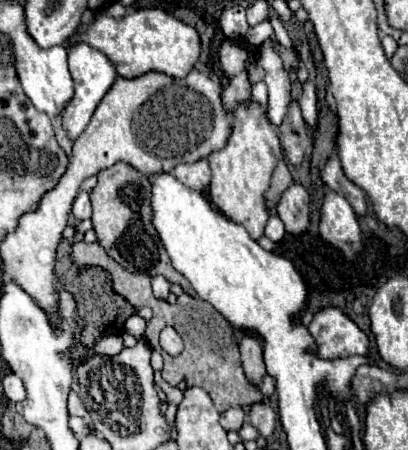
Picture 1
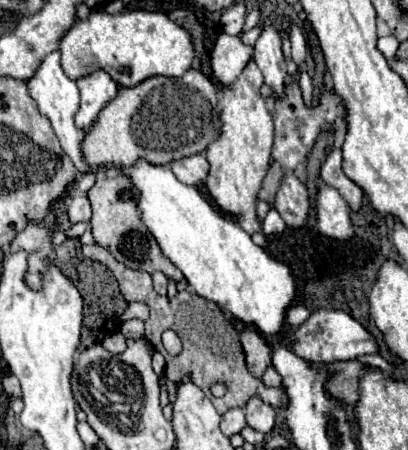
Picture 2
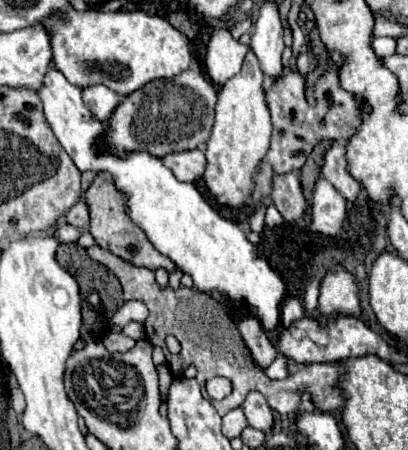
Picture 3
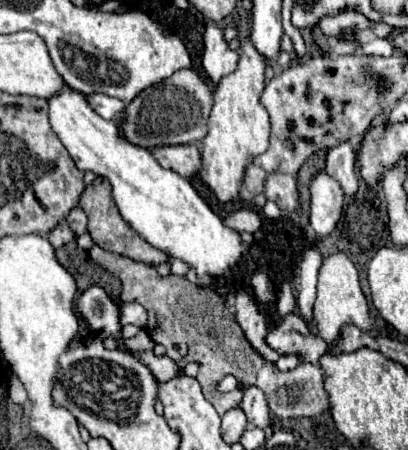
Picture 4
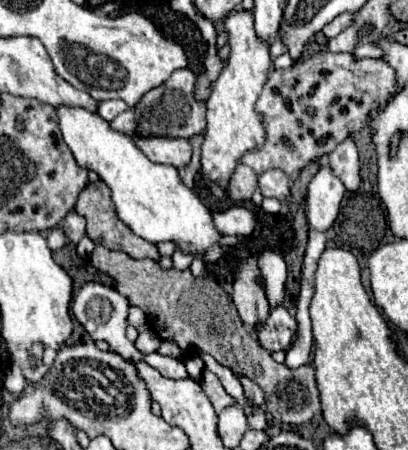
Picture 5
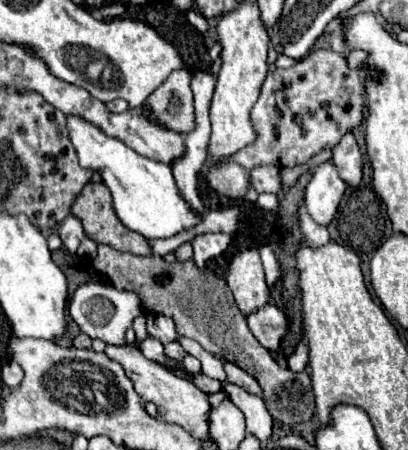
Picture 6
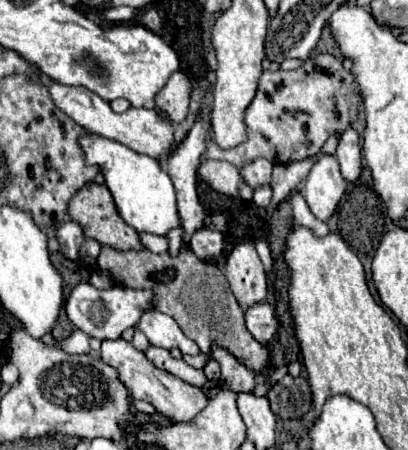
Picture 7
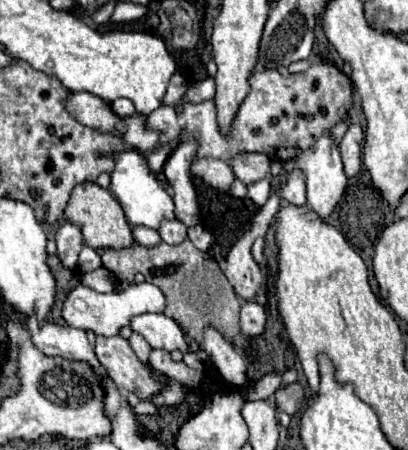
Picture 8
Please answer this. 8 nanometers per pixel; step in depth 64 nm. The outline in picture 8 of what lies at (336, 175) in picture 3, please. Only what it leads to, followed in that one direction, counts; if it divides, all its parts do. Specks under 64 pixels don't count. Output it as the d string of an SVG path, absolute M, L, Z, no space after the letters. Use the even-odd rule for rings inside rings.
M350 124L348 132L344 134L340 142L340 154L342 154L342 162L344 162L344 170L348 178L356 176L362 168L362 140L364 140L362 126Z

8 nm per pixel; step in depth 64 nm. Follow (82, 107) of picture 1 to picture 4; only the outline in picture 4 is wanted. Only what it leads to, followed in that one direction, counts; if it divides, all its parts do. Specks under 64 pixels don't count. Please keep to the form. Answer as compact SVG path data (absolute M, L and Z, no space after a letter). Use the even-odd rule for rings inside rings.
M92 94L92 96L88 96L88 104L104 120L114 120L126 108L126 104L122 100L116 100L116 98L110 98L110 96L104 96L104 94Z

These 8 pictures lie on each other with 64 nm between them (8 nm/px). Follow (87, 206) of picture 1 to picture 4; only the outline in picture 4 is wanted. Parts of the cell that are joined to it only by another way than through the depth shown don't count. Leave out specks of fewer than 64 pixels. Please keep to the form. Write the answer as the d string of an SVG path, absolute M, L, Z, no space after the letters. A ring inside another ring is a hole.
M76 206L76 208L70 210L70 214L66 216L66 222L68 222L68 226L70 226L70 230L74 232L76 238L86 232L86 222L88 220L86 220L86 214L84 214L84 210L80 206Z

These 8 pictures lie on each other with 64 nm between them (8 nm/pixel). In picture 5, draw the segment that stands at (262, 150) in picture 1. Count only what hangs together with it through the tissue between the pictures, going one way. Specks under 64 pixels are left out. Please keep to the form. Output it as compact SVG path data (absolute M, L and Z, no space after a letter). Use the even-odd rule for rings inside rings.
M252 10L228 14L224 18L224 32L228 34L230 54L218 80L214 82L212 96L206 102L208 130L202 144L202 174L220 186L228 184L230 174L240 164L240 156L248 150L260 148L264 142L264 124L262 118L254 112L254 104L270 70L268 44L256 36Z

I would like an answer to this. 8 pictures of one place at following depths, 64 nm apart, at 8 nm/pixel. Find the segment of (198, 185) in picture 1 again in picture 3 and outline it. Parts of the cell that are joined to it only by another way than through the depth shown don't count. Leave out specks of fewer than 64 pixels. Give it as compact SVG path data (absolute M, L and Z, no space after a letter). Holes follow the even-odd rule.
M194 148L194 150L188 150L188 152L170 152L168 156L162 156L160 160L182 182L198 180L204 174L204 168L206 168L204 152L200 148Z

